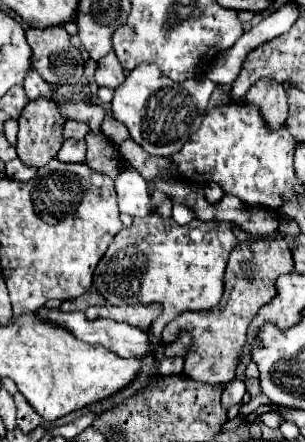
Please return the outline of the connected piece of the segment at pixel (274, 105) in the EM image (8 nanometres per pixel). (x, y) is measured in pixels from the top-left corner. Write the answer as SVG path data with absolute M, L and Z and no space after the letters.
M260 78L256 86L248 90L244 96L244 102L258 106L264 124L268 124L270 130L276 130L276 126L282 126L288 116L288 104L286 104L286 92L282 84L272 82L272 78Z

